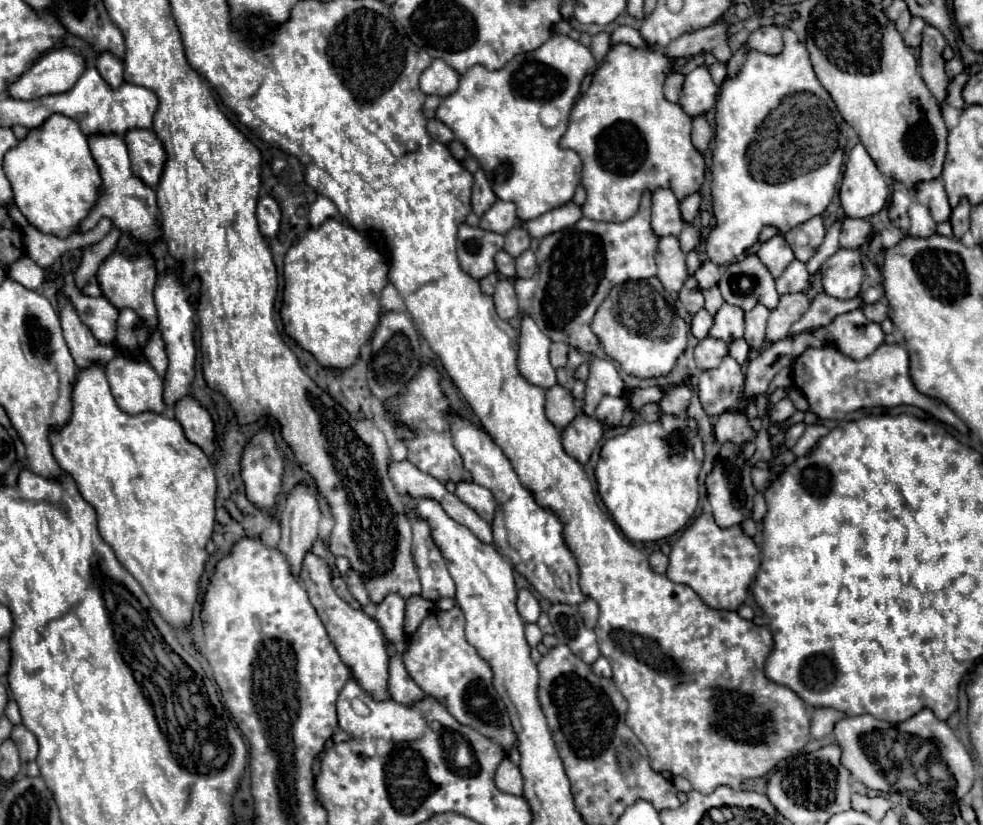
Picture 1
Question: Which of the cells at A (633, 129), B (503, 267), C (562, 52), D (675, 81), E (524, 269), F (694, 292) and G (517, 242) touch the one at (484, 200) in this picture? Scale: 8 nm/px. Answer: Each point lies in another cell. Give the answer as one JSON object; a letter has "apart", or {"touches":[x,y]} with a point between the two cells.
{"A":"apart","B":"apart","C":{"touches":[489,182]},"D":"apart","E":"apart","F":"apart","G":"apart"}

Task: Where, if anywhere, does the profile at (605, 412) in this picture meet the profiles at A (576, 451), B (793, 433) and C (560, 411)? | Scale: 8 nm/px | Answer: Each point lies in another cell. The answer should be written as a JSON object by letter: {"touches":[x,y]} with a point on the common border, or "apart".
{"A":{"touches":[601,421]},"B":"apart","C":"apart"}

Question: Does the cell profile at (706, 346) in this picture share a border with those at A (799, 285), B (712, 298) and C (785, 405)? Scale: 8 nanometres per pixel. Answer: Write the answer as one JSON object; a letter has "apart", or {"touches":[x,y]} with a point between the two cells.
{"A":"apart","B":"apart","C":"apart"}

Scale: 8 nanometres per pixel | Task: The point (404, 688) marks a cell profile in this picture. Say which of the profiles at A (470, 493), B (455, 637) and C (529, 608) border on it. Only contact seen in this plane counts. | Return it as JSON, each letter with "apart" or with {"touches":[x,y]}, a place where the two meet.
{"A":"apart","B":{"touches":[410,675]},"C":"apart"}

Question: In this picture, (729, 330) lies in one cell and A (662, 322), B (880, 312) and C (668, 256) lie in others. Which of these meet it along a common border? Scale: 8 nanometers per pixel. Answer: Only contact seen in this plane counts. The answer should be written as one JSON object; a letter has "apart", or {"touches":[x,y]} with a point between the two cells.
{"A":"apart","B":"apart","C":"apart"}

